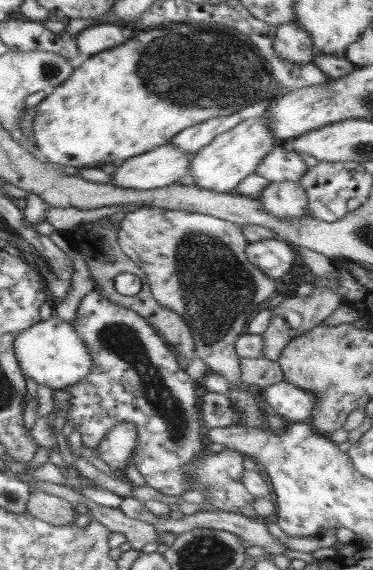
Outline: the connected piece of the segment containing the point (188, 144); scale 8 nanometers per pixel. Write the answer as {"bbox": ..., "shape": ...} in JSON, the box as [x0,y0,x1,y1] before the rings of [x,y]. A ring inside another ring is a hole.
{"bbox":[169,99,270,152],"shape":[[[264,99],[230,115],[204,120],[202,123],[183,129],[174,135],[169,143],[186,150],[186,152],[199,151],[202,147],[206,147],[216,135],[230,131],[241,121],[261,114],[269,105],[270,99]]]}

